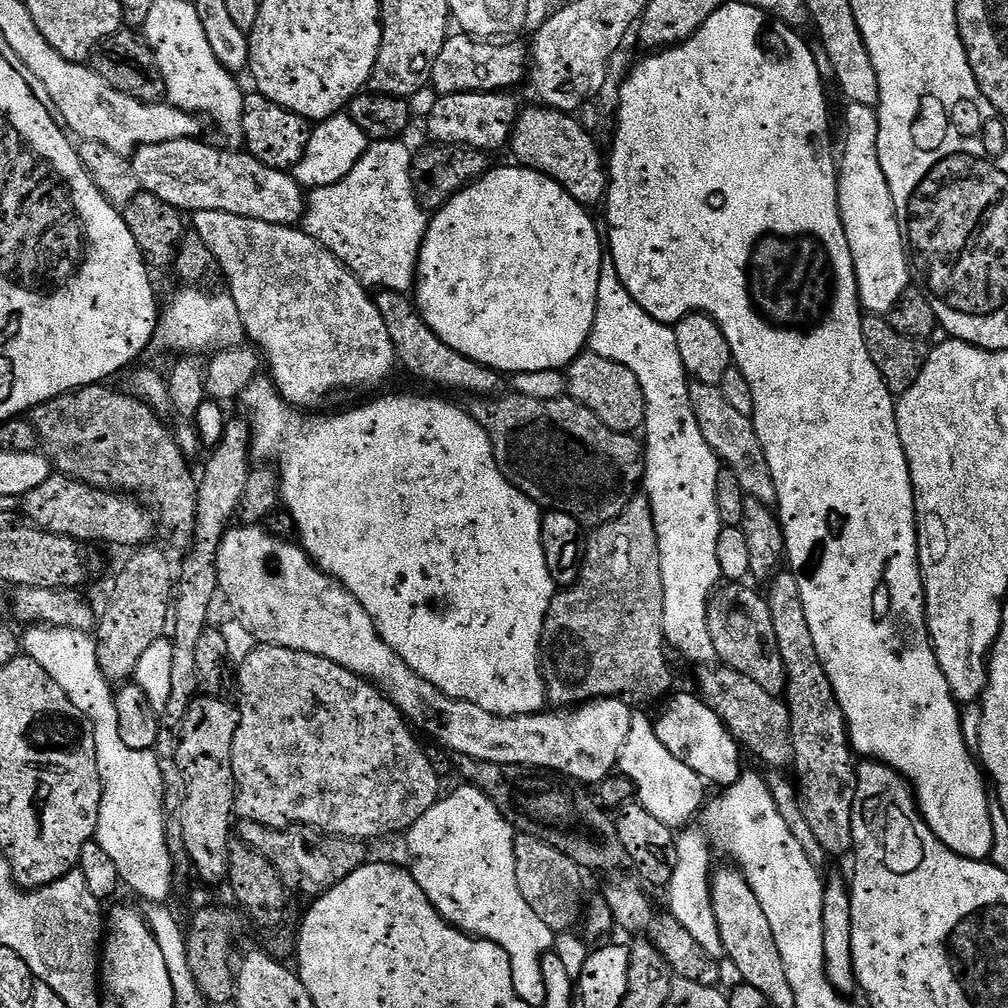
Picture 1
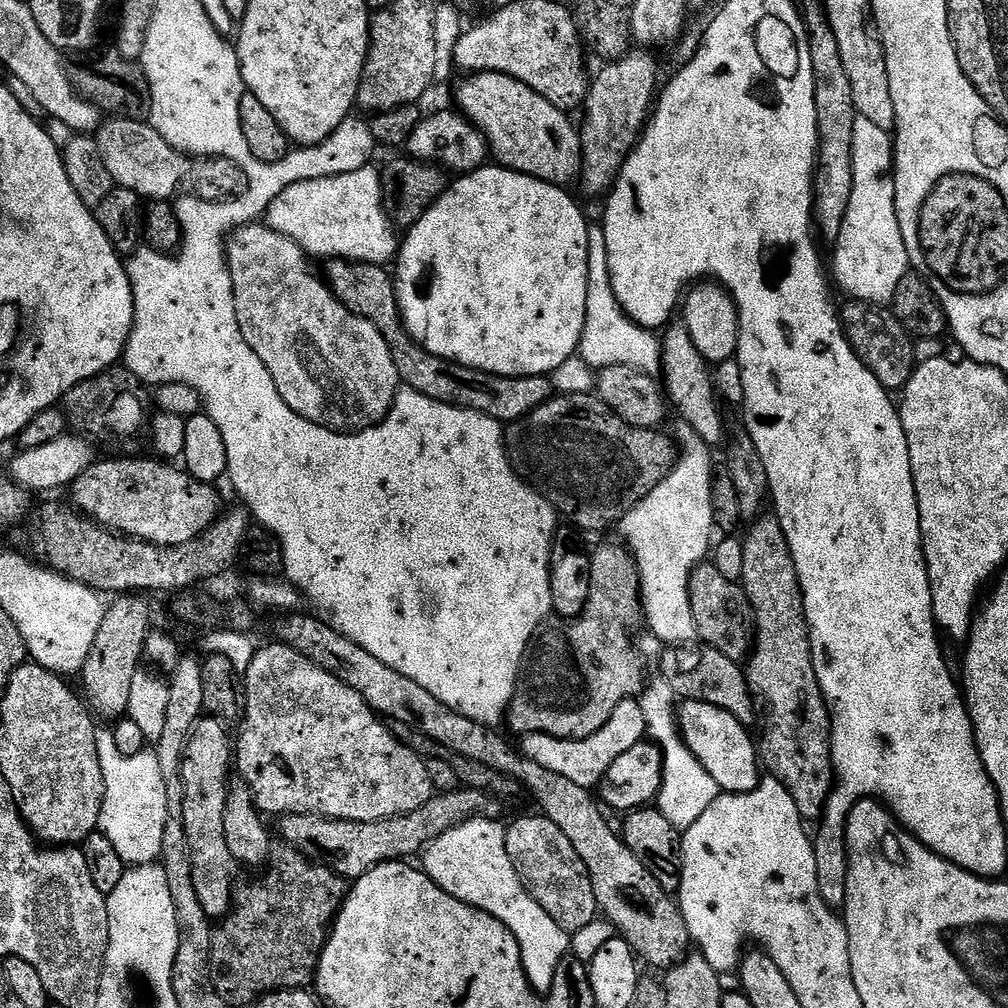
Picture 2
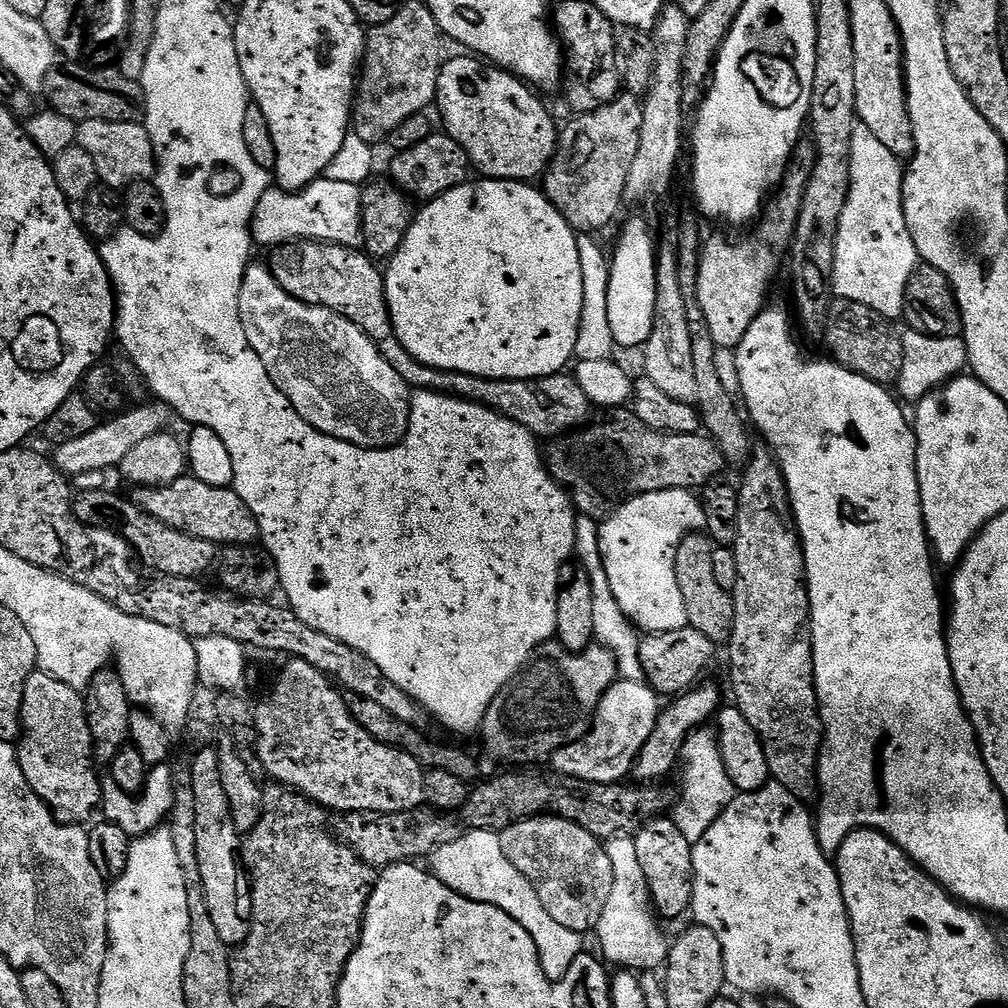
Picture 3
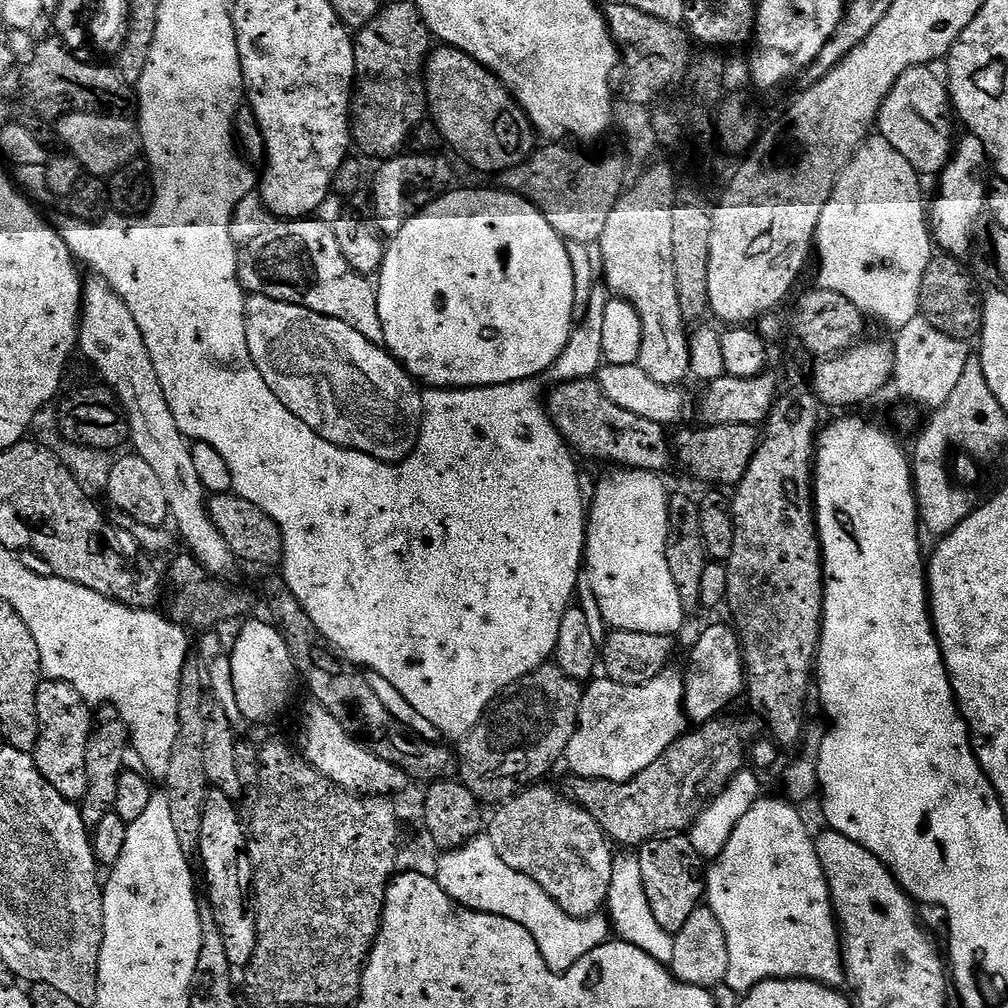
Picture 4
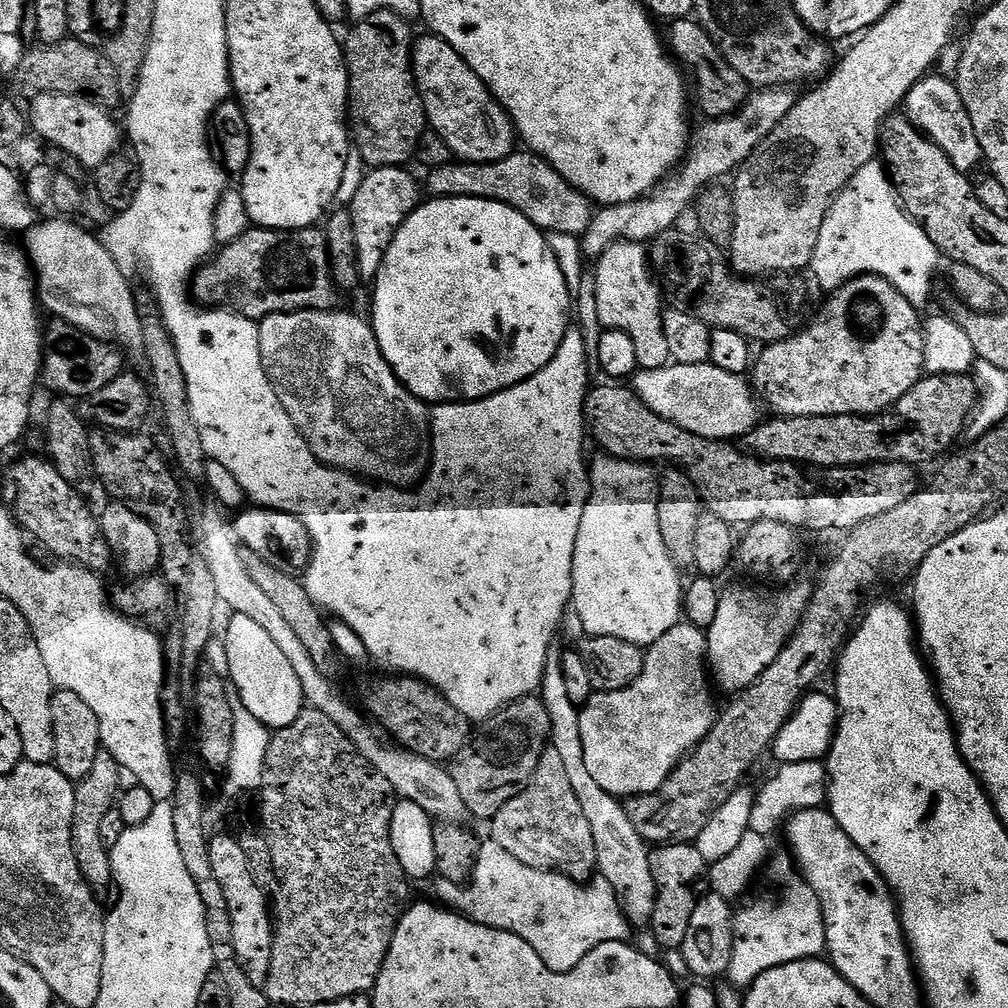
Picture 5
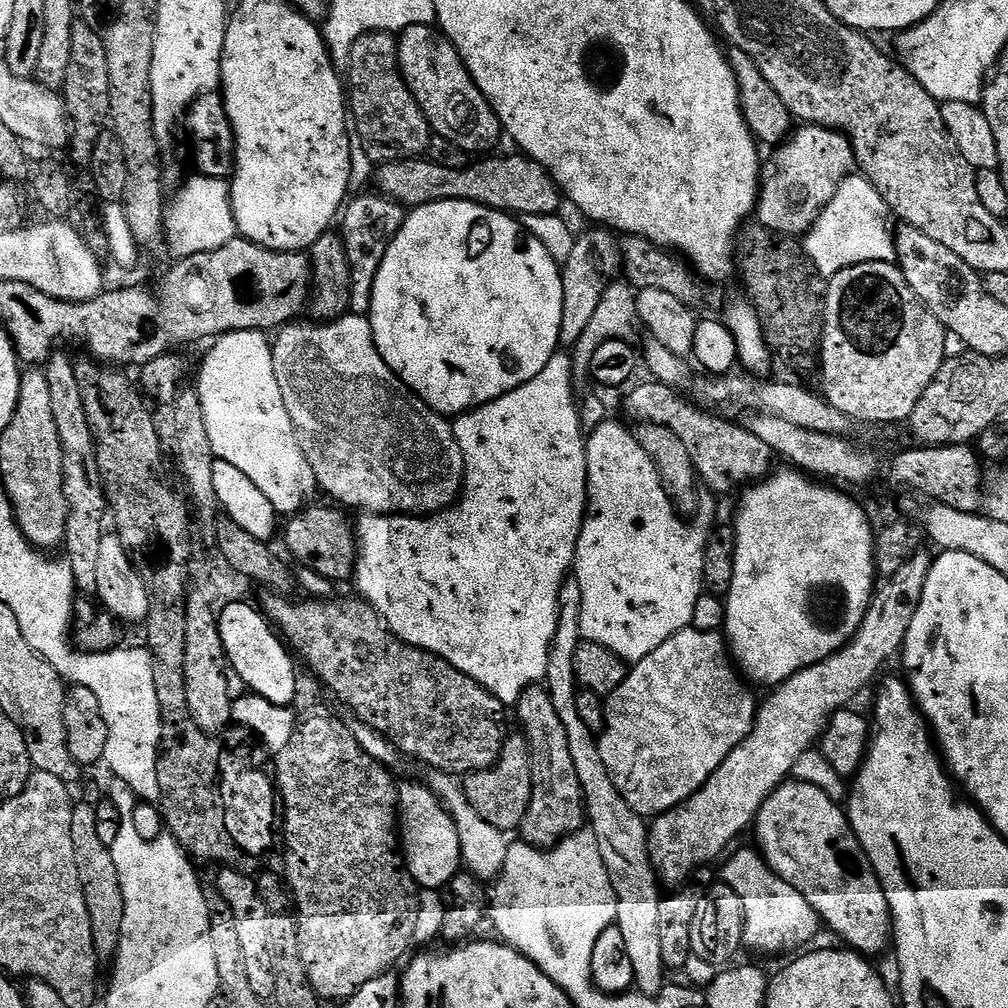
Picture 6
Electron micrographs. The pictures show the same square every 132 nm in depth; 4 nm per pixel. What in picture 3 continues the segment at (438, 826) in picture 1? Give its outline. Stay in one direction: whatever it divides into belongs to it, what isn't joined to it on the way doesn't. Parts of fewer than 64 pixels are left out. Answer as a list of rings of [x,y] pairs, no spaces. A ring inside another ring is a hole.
[[[471,832],[458,842],[450,842],[433,852],[430,857],[430,871],[458,894],[470,898],[474,902],[486,902],[490,906],[498,906],[498,910],[506,910],[514,922],[522,922],[526,926],[526,934],[534,938],[534,946],[538,950],[540,964],[546,970],[563,970],[574,962],[585,951],[585,937],[579,932],[568,930],[554,922],[546,912],[534,886],[518,872],[502,852],[502,842],[494,832]]]

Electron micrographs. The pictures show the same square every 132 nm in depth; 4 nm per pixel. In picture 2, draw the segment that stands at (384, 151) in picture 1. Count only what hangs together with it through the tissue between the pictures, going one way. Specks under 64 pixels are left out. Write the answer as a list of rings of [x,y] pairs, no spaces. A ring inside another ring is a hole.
[[[369,166],[356,170],[354,174],[338,174],[330,178],[314,178],[310,182],[294,182],[294,186],[286,186],[274,202],[270,202],[266,213],[267,227],[278,234],[286,234],[309,257],[324,256],[325,261],[347,260],[358,264],[387,265],[395,261],[398,255],[397,229],[388,219],[388,210],[384,202],[384,182],[381,169]]]

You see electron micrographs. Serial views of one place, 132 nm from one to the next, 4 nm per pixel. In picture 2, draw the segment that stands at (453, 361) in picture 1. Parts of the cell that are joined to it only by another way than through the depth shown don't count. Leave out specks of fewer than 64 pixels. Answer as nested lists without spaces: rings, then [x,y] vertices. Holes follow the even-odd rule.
[[[329,260],[326,267],[326,283],[332,293],[354,314],[369,320],[378,330],[378,334],[386,338],[386,346],[390,346],[394,366],[398,366],[398,374],[405,389],[426,394],[426,398],[434,398],[443,404],[486,414],[499,420],[504,426],[524,419],[545,402],[553,399],[554,389],[548,376],[495,376],[461,364],[452,364],[430,354],[421,344],[416,343],[412,335],[404,329],[396,286],[387,267],[379,264],[358,264],[347,260]]]

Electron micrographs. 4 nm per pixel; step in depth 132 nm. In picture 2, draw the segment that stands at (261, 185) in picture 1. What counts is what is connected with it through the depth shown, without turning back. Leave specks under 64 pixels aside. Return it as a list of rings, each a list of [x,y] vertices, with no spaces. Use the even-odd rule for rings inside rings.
[[[109,119],[107,122],[101,123],[94,139],[98,142],[102,160],[106,162],[106,168],[110,170],[113,181],[119,187],[134,190],[148,202],[171,201],[177,195],[175,192],[179,188],[184,188],[187,184],[194,183],[195,180],[200,184],[208,183],[212,188],[232,188],[236,184],[236,176],[238,180],[237,169],[228,162],[200,162],[197,163],[200,165],[195,168],[192,165],[195,163],[189,157],[178,151],[174,146],[170,146],[170,142],[166,142],[166,138],[162,138],[162,134],[158,134],[158,130],[153,128],[151,123],[142,120]]]

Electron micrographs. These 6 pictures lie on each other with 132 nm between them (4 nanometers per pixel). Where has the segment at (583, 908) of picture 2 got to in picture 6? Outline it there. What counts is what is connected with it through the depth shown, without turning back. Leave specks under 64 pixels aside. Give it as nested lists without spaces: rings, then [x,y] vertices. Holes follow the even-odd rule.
[[[540,684],[528,687],[520,695],[514,712],[517,712],[523,735],[528,740],[532,786],[531,804],[524,815],[520,834],[525,843],[547,850],[583,827],[586,820],[584,795],[571,757],[566,726],[550,701],[547,689]]]

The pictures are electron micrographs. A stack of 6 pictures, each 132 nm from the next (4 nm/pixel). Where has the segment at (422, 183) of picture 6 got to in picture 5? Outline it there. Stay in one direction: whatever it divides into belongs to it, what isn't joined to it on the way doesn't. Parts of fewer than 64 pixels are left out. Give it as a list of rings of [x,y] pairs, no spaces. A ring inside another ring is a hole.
[[[514,150],[498,162],[470,164],[453,162],[427,173],[426,188],[436,198],[482,198],[502,202],[526,217],[535,228],[547,234],[570,234],[580,238],[590,226],[594,205],[578,189],[570,186],[554,166],[527,150]]]

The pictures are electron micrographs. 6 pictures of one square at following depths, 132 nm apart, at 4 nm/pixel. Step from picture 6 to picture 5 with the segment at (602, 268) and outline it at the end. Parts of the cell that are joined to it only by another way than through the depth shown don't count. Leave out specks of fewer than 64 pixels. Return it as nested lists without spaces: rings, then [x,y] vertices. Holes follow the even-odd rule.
[[[780,85],[774,88],[763,88],[753,91],[748,100],[739,110],[730,116],[715,117],[705,121],[696,132],[693,133],[691,144],[685,153],[684,163],[673,169],[668,176],[661,181],[657,181],[650,196],[636,199],[634,202],[605,205],[593,213],[590,226],[580,237],[581,248],[585,259],[597,260],[610,245],[616,244],[619,240],[634,241],[636,243],[647,243],[662,233],[675,227],[680,216],[695,203],[697,197],[709,184],[723,179],[724,175],[735,173],[741,165],[748,160],[750,154],[754,152],[758,145],[767,138],[770,133],[781,124],[786,114],[793,109],[798,99],[797,93],[791,87]]]

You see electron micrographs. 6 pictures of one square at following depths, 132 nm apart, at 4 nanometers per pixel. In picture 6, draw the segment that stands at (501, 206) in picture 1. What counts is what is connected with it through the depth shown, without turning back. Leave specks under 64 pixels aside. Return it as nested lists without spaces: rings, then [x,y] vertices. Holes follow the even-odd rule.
[[[447,200],[423,204],[420,208],[413,208],[404,217],[402,230],[390,242],[386,250],[386,258],[382,258],[382,266],[378,270],[378,278],[374,278],[374,298],[372,299],[372,337],[376,343],[378,354],[390,366],[394,375],[403,382],[426,406],[440,413],[445,418],[455,418],[471,412],[473,408],[480,408],[483,404],[494,402],[502,398],[510,390],[530,382],[537,374],[546,370],[546,362],[561,347],[559,342],[559,326],[562,323],[562,276],[561,265],[524,229],[519,219],[513,218],[507,212],[496,212],[481,204],[469,200]]]

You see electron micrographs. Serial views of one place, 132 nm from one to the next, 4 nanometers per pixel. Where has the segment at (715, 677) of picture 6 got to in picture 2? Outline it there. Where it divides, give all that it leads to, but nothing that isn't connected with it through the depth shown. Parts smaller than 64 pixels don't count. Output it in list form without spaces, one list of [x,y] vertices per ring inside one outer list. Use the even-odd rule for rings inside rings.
[[[639,699],[627,700],[614,710],[610,722],[602,726],[590,738],[585,740],[556,740],[552,736],[525,736],[522,740],[522,751],[538,766],[546,766],[546,770],[554,770],[554,774],[562,774],[562,778],[570,778],[570,782],[578,782],[578,786],[595,789],[607,776],[610,766],[614,766],[614,758],[622,758],[626,750],[641,743],[649,731],[648,719],[644,717],[644,704]]]

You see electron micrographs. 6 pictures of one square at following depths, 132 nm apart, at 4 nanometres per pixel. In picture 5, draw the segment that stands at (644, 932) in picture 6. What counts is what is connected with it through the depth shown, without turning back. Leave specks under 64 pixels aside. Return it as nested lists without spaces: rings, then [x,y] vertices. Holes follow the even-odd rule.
[[[549,655],[538,695],[550,714],[550,745],[556,748],[562,757],[575,797],[582,804],[583,813],[590,822],[591,833],[594,834],[594,847],[597,850],[596,866],[599,875],[614,890],[620,909],[624,911],[629,924],[651,925],[656,901],[656,874],[650,870],[649,845],[634,828],[634,822],[630,822],[627,807],[622,803],[621,797],[612,796],[606,790],[602,790],[602,786],[598,786],[598,781],[591,776],[590,769],[586,766],[586,750],[582,748],[580,708],[574,702],[570,702],[570,694],[566,690],[564,662],[559,655]]]

